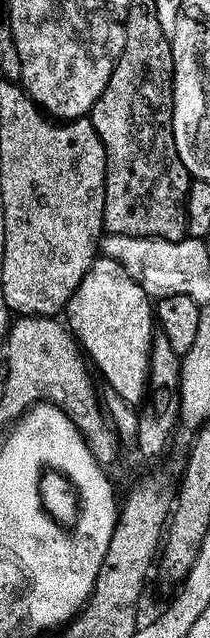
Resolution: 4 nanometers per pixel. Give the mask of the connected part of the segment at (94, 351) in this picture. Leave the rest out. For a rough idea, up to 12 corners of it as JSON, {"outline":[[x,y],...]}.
{"outline":[[95,260],[64,320],[125,404],[150,390],[151,296]]}

